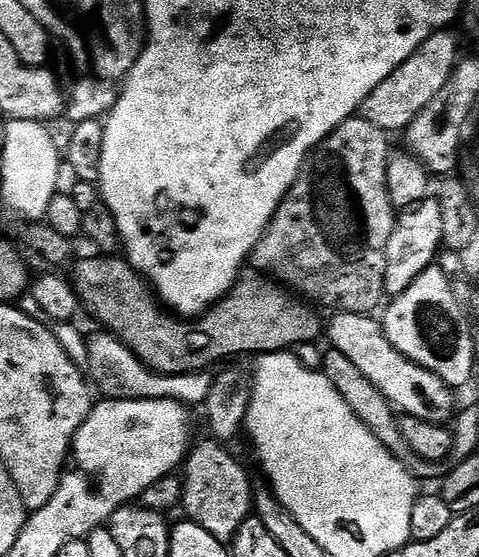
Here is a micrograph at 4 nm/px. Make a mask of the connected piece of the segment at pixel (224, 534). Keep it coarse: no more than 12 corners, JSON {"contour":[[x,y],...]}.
{"contour":[[206,439],[181,469],[186,520],[234,541],[253,484],[226,444]]}

